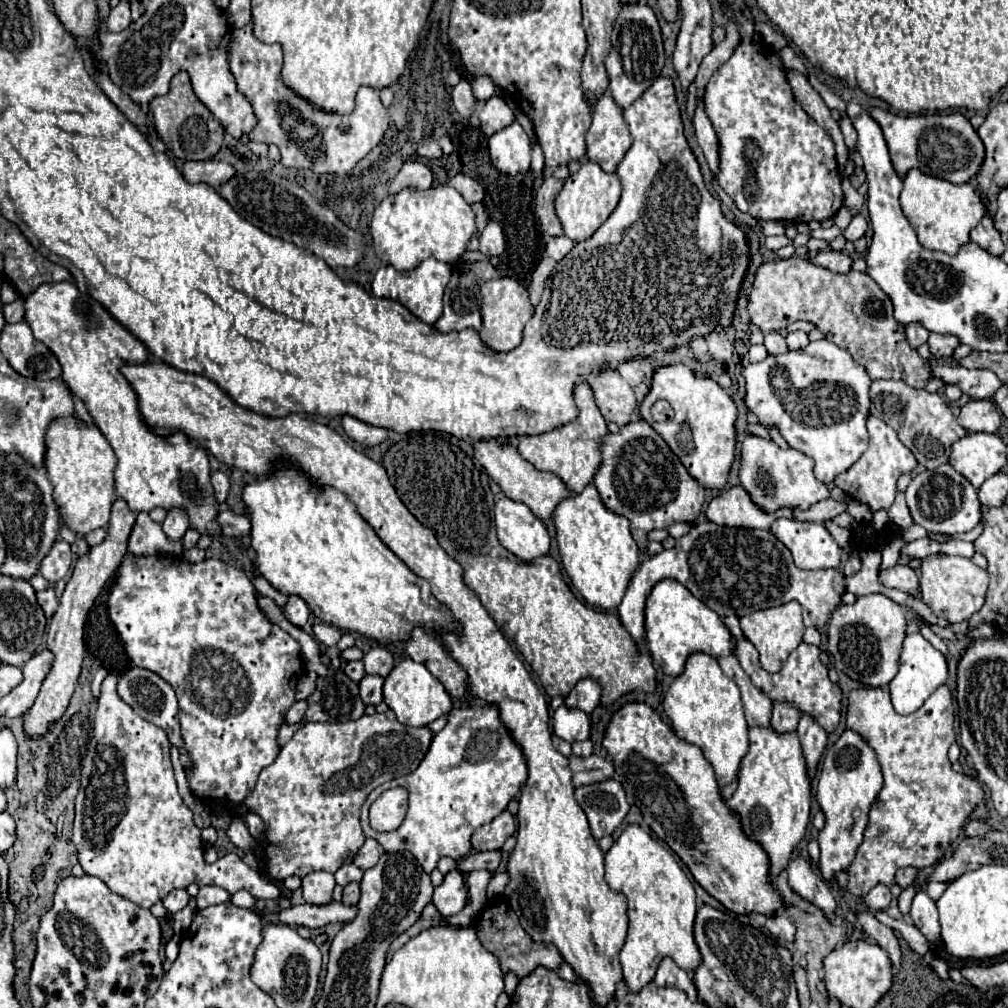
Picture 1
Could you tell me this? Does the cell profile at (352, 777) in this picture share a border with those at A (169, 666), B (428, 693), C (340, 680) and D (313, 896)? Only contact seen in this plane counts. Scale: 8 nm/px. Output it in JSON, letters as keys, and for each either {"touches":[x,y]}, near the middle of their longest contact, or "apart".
{"A":{"touches":[259,774]},"B":{"touches":[403,722]},"C":{"touches":[334,722]},"D":{"touches":[317,870]}}

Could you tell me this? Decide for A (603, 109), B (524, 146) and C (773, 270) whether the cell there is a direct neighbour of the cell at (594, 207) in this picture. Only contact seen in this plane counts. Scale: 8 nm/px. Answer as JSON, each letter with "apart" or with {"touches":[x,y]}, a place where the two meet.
{"A":{"touches":[599,165]},"B":"apart","C":"apart"}

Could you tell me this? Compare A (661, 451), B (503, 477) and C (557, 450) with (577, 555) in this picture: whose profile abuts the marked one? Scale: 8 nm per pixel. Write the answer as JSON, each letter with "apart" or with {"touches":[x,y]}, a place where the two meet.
{"A":{"touches":[618,514]},"B":{"touches":[557,504]},"C":{"touches":[582,489]}}

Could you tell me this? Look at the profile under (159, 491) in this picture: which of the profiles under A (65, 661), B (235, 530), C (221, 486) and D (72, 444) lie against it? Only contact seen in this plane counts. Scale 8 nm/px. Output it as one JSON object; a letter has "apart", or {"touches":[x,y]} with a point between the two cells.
{"A":{"touches":[128,505]},"B":{"touches":[217,522]},"C":{"touches":[213,491]},"D":{"touches":[114,456]}}

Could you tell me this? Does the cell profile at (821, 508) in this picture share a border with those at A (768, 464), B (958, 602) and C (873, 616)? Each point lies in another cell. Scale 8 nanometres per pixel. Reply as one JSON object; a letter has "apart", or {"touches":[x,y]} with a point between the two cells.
{"A":{"touches":[811,505]},"B":"apart","C":"apart"}

